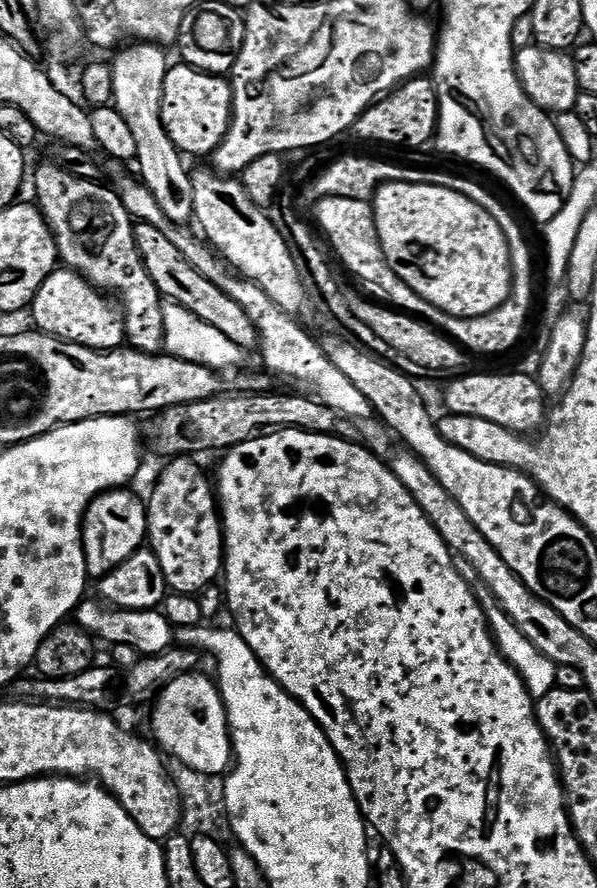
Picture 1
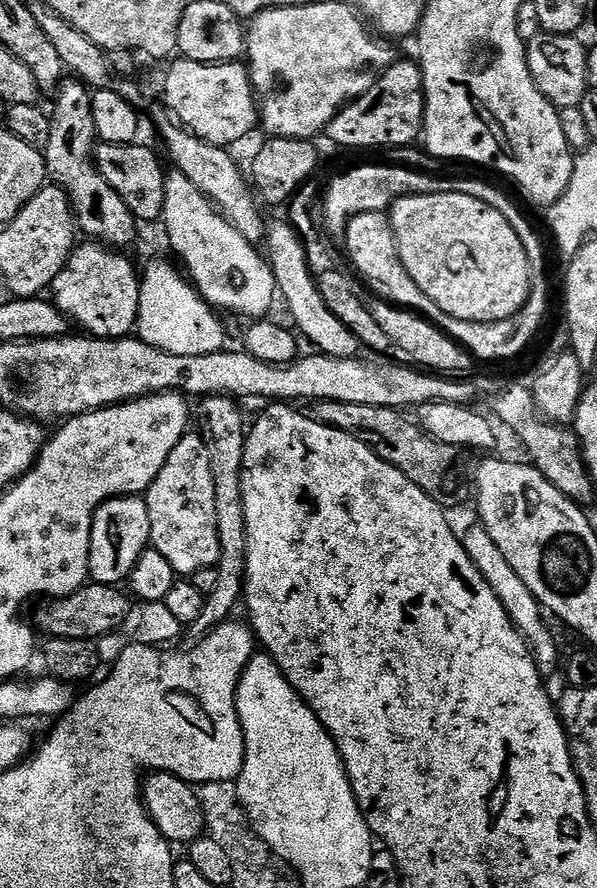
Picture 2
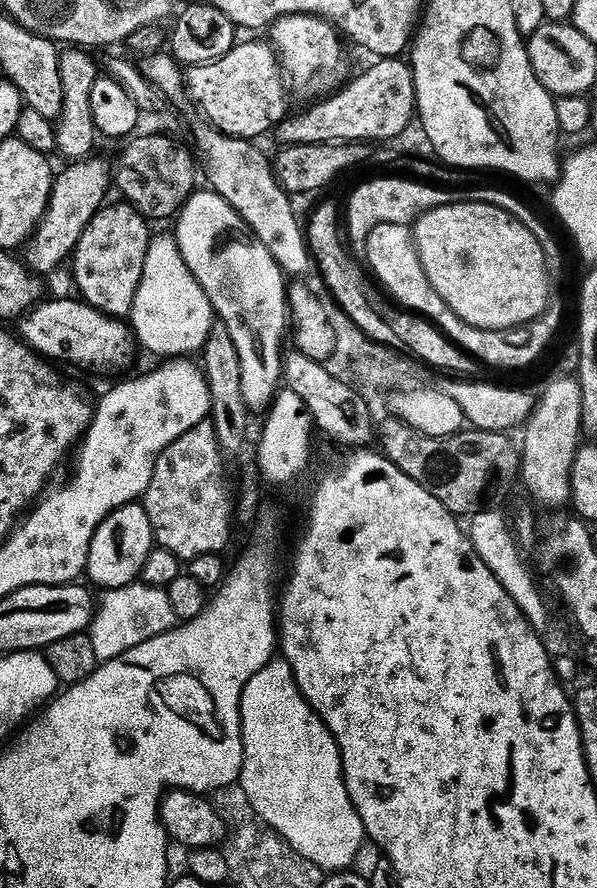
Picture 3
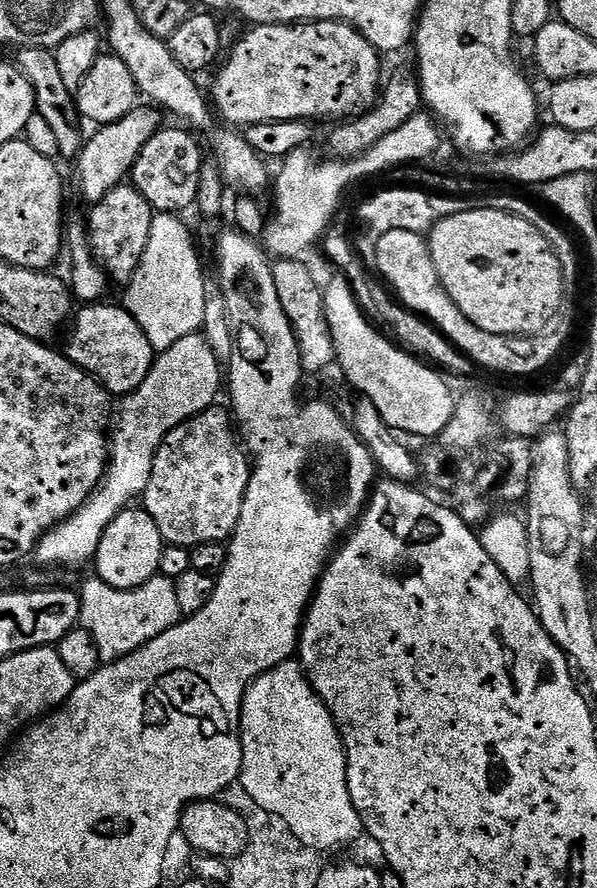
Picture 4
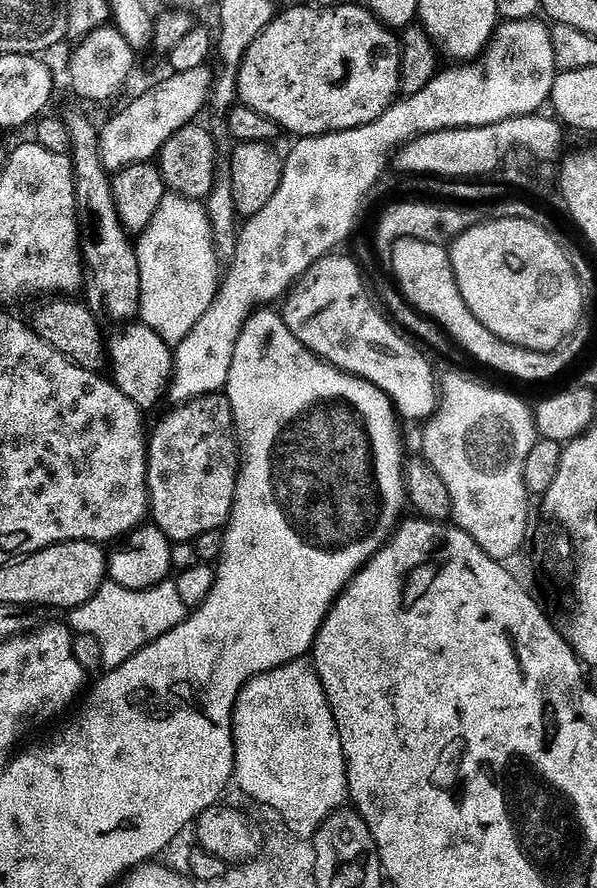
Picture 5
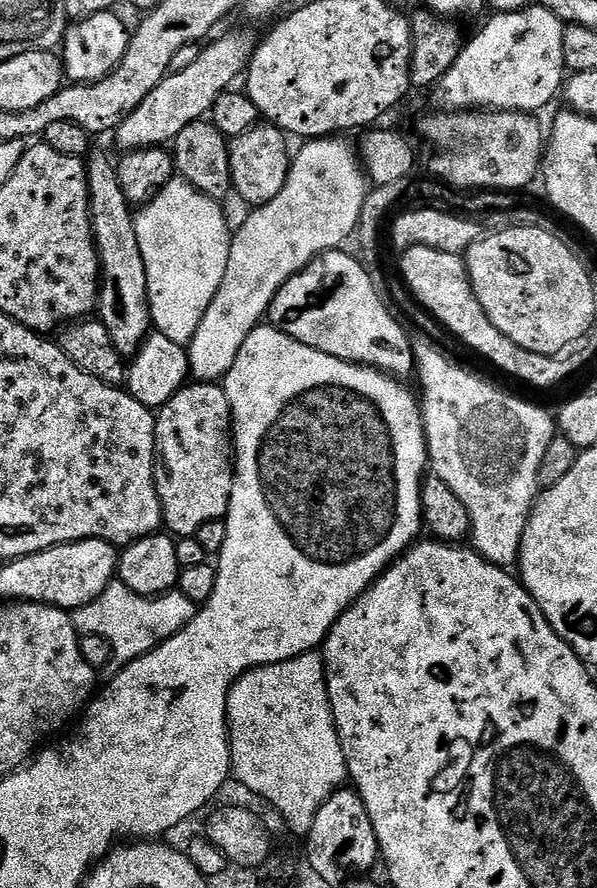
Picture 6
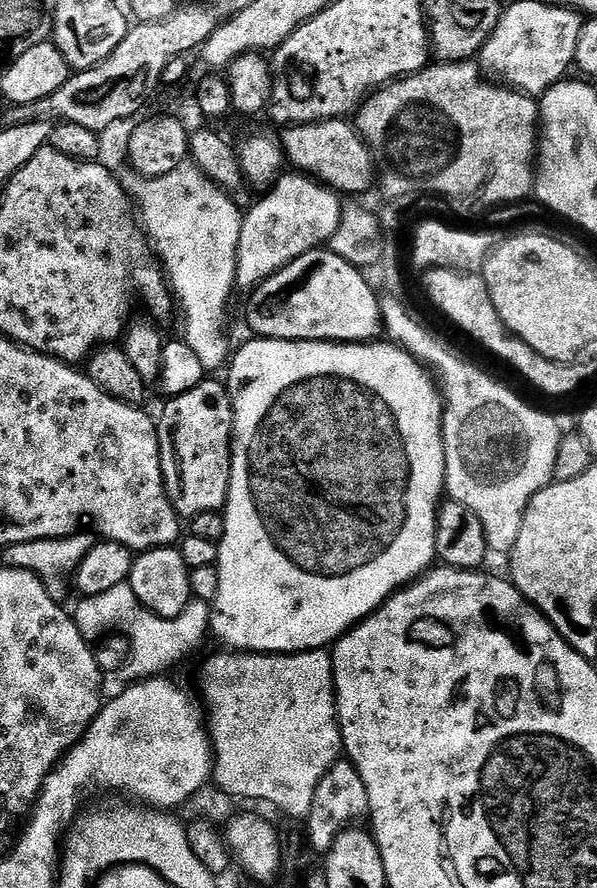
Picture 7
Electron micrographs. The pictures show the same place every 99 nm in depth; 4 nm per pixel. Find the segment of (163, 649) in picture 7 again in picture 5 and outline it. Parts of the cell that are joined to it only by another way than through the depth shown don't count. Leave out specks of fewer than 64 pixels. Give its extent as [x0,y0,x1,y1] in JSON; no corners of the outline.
[70,579,189,670]

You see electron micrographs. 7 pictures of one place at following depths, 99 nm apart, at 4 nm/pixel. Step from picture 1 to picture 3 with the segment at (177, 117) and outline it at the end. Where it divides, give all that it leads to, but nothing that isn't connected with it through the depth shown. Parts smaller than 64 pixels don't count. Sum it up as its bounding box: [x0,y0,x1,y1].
[186,40,290,141]

